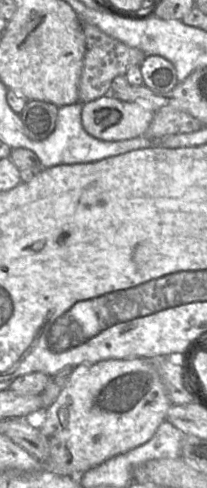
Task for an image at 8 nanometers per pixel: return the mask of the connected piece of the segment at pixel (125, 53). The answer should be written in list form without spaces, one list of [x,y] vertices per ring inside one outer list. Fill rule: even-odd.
[[[82,22],[82,28],[86,39],[86,52],[79,82],[79,102],[87,103],[109,94],[112,80],[125,75],[132,66],[140,66],[147,56],[143,51],[110,37],[95,25]]]

